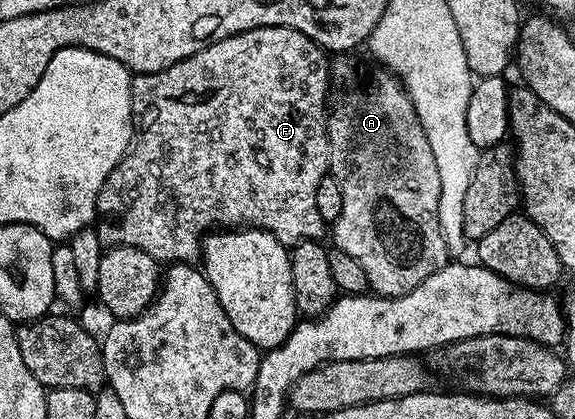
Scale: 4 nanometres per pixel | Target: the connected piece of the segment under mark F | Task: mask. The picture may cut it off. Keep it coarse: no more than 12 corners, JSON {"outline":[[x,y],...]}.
{"outline":[[261,26],[130,79],[96,229],[194,264],[321,239],[327,51]]}

